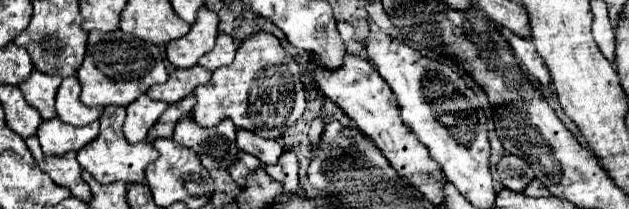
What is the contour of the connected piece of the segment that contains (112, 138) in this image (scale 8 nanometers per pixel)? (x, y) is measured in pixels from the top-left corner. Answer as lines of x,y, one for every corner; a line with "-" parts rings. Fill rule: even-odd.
109,105
103,115
101,115
101,133
83,147
83,151
77,153
77,161
85,171
89,171
99,183
113,183
113,181
123,181
123,183
143,183
145,181
145,169
153,161
157,161
159,153
155,147
147,141
143,143
129,143
123,137
121,125
125,119
125,109
117,105

